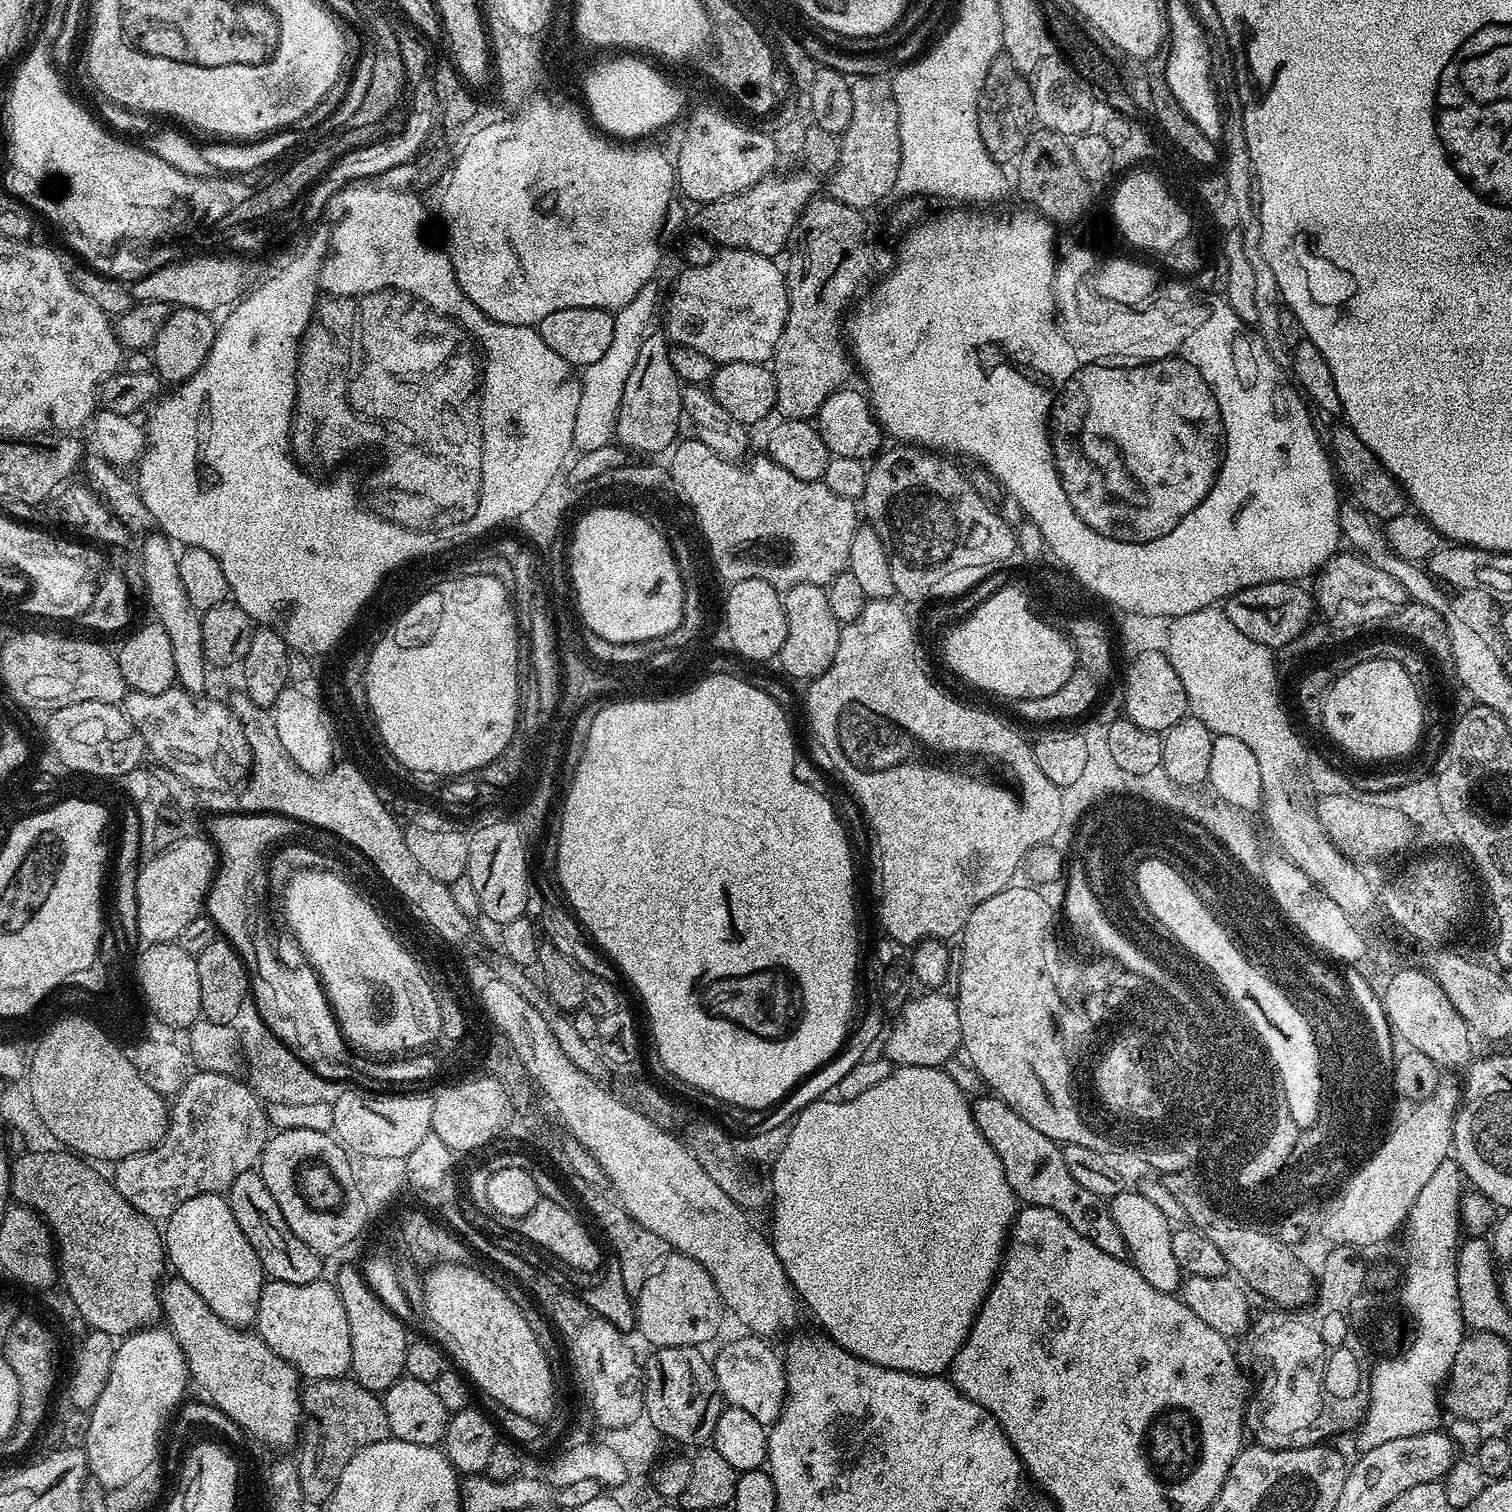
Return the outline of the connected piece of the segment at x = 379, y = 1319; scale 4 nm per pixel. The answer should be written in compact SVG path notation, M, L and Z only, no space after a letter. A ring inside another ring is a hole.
M359 1267L342 1269L334 1279L334 1287L342 1298L342 1306L346 1306L346 1322L350 1322L351 1379L359 1382L366 1390L383 1394L394 1381L405 1375L409 1329L376 1297Z

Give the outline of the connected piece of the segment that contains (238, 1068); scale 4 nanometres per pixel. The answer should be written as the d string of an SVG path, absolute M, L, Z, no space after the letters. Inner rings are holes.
M239 1016L233 1022L226 1024L205 1025L204 1036L208 1042L206 1046L198 1041L190 1040L189 1051L199 1055L197 1064L201 1069L208 1072L222 1073L226 1078L234 1082L242 1082L241 1088L248 1092L256 1100L257 1108L260 1108L261 1116L264 1117L264 1140L261 1141L259 1152L256 1152L255 1160L248 1164L248 1172L264 1173L264 1156L268 1152L271 1139L276 1138L282 1129L308 1129L329 1133L333 1126L334 1101L333 1100L276 1100L276 1096L264 1096L260 1092L260 1084L252 1080L252 1052L244 1048L244 1036L240 1036L240 1029L236 1023ZM196 1053L196 1054L195 1054Z

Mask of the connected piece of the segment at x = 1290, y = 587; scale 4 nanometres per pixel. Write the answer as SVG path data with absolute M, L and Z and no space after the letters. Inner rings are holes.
M1279 580L1278 582L1266 582L1258 586L1250 586L1246 590L1238 590L1233 596L1223 601L1222 610L1246 638L1267 648L1277 650L1286 646L1292 639L1298 638L1305 629L1313 623L1314 596L1299 583L1291 580Z

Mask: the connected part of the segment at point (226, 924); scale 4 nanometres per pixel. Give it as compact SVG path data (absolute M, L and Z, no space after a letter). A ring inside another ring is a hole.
M233 810L225 816L216 816L208 824L206 835L216 845L218 863L216 875L212 877L212 884L208 887L206 914L216 923L217 933L228 943L236 947L236 953L244 960L249 968L252 960L256 959L258 950L256 944L260 942L262 934L262 916L266 913L264 903L270 898L268 887L268 861L270 850L275 849L281 842L287 841L292 832L294 821L290 816L277 816L274 812L242 812Z

